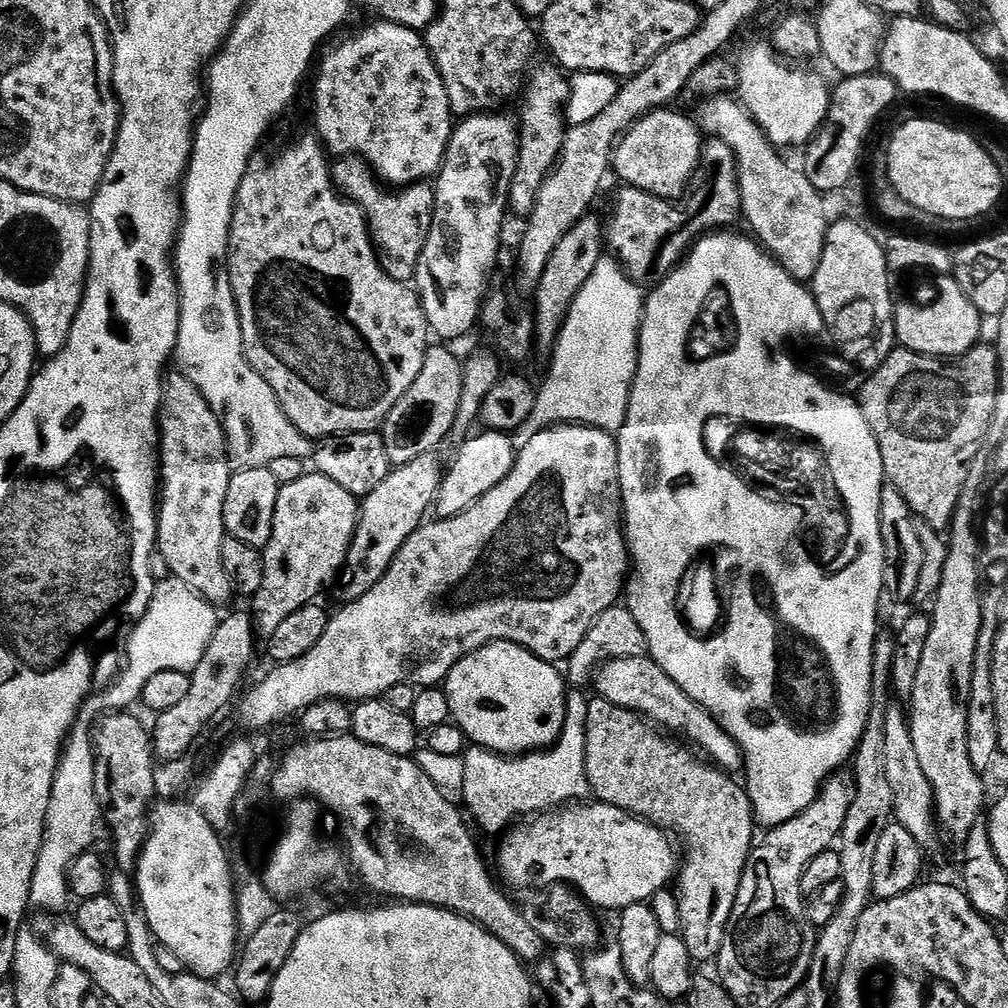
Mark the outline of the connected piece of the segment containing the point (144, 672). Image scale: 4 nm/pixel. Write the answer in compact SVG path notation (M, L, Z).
M175 578L161 579L152 605L148 613L131 629L126 640L126 663L115 681L103 690L93 692L84 700L79 714L69 732L68 739L61 752L60 765L56 768L54 786L50 794L48 817L44 827L44 845L40 847L38 862L32 879L31 903L48 912L60 914L70 899L69 869L72 864L85 852L93 847L96 840L96 831L102 828L102 805L100 796L96 793L96 754L94 749L94 734L92 729L97 725L98 717L115 710L128 710L132 703L139 701L146 690L146 682L154 678L154 674L162 674L162 670L178 670L191 674L202 662L202 654L206 654L206 646L210 646L210 638L214 638L214 630L218 623L217 609L209 604L195 588L189 588L186 582Z

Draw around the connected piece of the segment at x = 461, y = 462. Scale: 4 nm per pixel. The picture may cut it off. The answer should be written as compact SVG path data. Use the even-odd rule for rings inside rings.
M491 430L481 433L481 436L469 435L461 443L465 444L461 446L456 461L450 466L447 465L434 505L435 515L441 520L449 520L450 517L462 514L470 506L474 506L486 493L494 490L494 486L498 486L498 482L502 482L516 465L518 450L512 444L511 435Z

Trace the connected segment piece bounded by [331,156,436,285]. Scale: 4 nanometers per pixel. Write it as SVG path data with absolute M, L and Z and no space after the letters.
M341 156L331 161L332 187L346 200L352 200L364 211L368 220L368 233L372 235L372 247L380 259L382 270L394 278L394 282L411 285L416 279L418 258L426 246L430 226L434 222L436 189L431 183L409 184L393 190L373 172L367 160L360 156Z

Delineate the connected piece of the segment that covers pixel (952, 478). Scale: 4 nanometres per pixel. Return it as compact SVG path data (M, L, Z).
M981 342L966 354L951 358L924 356L920 352L910 351L909 348L897 347L888 355L886 362L882 362L880 369L871 373L865 380L868 381L865 382L864 389L861 390L860 396L858 395L858 403L880 447L882 466L884 467L884 475L887 483L891 485L891 487L896 488L898 494L902 494L902 498L906 498L913 517L926 521L937 530L947 529L948 525L952 523L952 519L956 513L956 504L960 501L960 491L964 489L964 483L968 477L968 468L976 461L976 457L985 451L984 448L986 448L988 431L992 425L992 419L994 418L994 402L998 394L998 386L1000 385L1000 367L998 366L995 347L993 347L991 343L987 344L987 342Z

